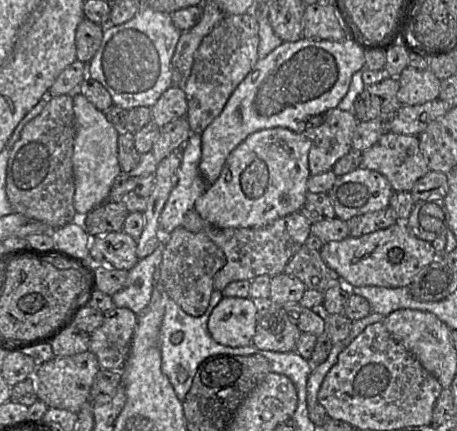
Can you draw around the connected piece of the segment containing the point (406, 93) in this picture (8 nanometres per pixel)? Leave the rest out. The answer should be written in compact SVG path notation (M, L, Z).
M410 66L406 67L398 77L400 88L397 97L402 105L419 105L428 101L438 99L441 80L427 70L417 70Z

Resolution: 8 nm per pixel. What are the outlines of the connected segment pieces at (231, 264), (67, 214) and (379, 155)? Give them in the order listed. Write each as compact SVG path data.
M192 209L186 213L182 227L190 232L205 234L225 254L227 263L215 274L213 280L214 290L222 291L234 281L251 281L262 275L273 277L284 273L288 261L311 235L311 224L300 212L294 212L262 227L221 229L203 220Z
M70 95L51 97L43 110L25 125L11 150L7 165L6 194L14 212L39 220L51 229L58 229L78 220L79 215L74 208L72 166L75 132L73 97Z
M386 132L369 149L361 153L359 168L376 171L391 184L393 191L410 192L415 182L429 171L426 158L419 147L418 135L405 135Z

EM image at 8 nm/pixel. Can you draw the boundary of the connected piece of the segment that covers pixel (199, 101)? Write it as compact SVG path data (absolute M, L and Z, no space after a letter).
M252 13L226 15L205 36L194 54L190 76L183 88L188 103L186 118L194 133L203 133L222 112L229 97L259 60L259 24Z

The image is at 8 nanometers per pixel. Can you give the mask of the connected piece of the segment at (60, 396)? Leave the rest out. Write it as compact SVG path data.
M90 351L65 357L54 356L51 360L37 365L32 376L38 400L43 401L49 407L78 413L89 400L90 389L100 369L96 355Z

